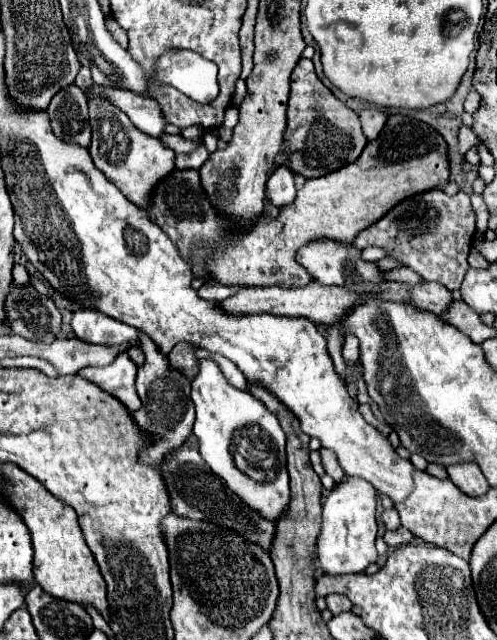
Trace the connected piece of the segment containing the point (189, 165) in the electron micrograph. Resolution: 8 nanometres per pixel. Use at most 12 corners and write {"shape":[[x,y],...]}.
{"shape":[[200,143],[188,157],[176,155],[176,167],[198,169],[208,159]]}

